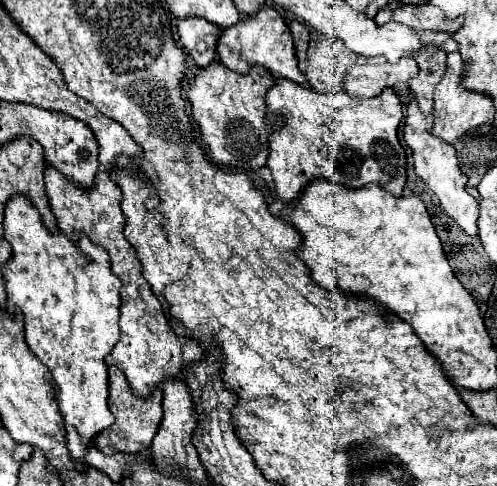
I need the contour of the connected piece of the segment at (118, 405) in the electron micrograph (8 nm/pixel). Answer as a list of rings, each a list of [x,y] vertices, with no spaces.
[[[110,366],[108,374],[110,374],[110,386],[114,386],[114,408],[112,408],[114,424],[94,438],[94,446],[104,454],[114,452],[134,454],[136,450],[142,450],[142,446],[148,448],[158,430],[158,424],[162,420],[162,390],[156,390],[156,394],[148,398],[148,402],[140,402],[140,398],[136,398],[136,394],[128,390],[128,380],[124,378],[124,374],[120,374],[118,366]]]

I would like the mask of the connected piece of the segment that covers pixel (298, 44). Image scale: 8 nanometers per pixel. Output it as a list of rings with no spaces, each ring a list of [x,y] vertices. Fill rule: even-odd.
[[[294,20],[294,22],[290,22],[290,30],[292,30],[292,36],[294,36],[296,58],[298,58],[298,62],[304,62],[306,60],[306,50],[308,50],[308,40],[310,40],[308,28],[306,28],[306,24]]]

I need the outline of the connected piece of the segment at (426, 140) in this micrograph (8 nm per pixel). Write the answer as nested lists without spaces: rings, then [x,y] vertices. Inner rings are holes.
[[[414,92],[408,94],[408,104],[406,104],[406,120],[404,120],[404,142],[408,148],[412,148],[412,158],[414,158],[414,170],[416,174],[422,176],[422,180],[428,184],[428,188],[440,198],[440,206],[448,216],[452,216],[458,224],[446,224],[446,226],[434,226],[434,228],[454,228],[458,226],[460,230],[468,236],[476,236],[476,218],[478,218],[478,202],[474,196],[466,192],[466,182],[468,178],[460,172],[456,152],[450,144],[444,140],[432,136],[428,130],[432,126],[432,114],[424,114],[416,102]]]

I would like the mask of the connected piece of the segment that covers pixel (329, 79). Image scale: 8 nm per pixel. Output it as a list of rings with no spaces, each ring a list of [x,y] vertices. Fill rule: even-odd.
[[[326,40],[308,52],[308,60],[306,60],[302,72],[314,90],[338,92],[338,90],[344,90],[342,82],[344,82],[346,70],[354,64],[366,64],[366,62],[380,64],[380,62],[384,62],[384,58],[382,56],[364,58],[364,56],[348,50],[340,40]]]

